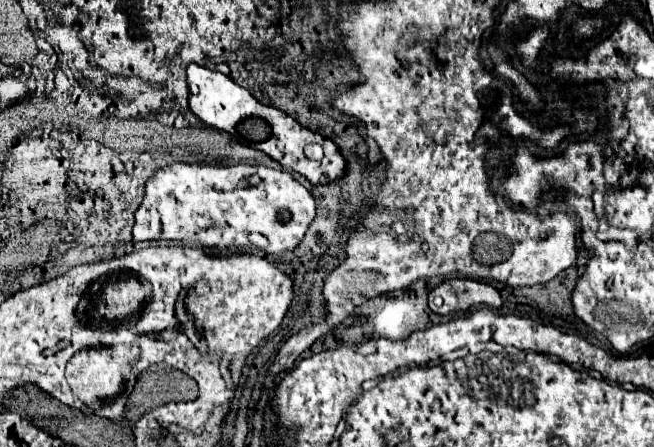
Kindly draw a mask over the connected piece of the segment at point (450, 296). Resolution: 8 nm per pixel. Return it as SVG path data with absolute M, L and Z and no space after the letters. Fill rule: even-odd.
M462 277L440 283L436 289L430 291L428 299L430 299L430 309L438 315L448 315L452 311L466 311L472 305L490 305L496 309L502 307L502 297L494 285L476 279L462 279ZM436 295L444 299L442 307L436 307L432 303Z

